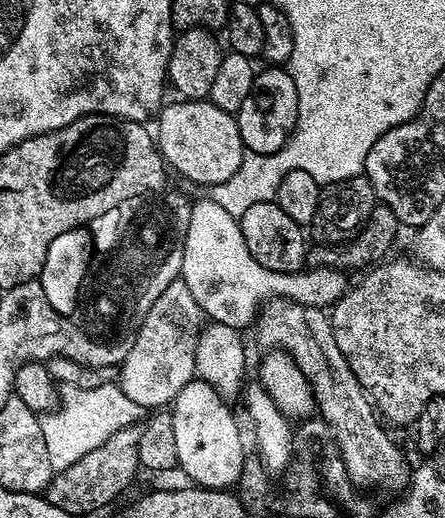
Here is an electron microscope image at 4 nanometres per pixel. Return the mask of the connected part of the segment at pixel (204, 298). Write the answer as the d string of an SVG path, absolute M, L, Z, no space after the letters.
M210 198L196 199L191 205L181 272L185 286L189 286L197 306L208 321L240 330L254 325L260 308L269 300L292 300L327 310L343 297L349 287L348 273L338 268L307 266L296 272L274 272L261 266L249 252L240 221Z

